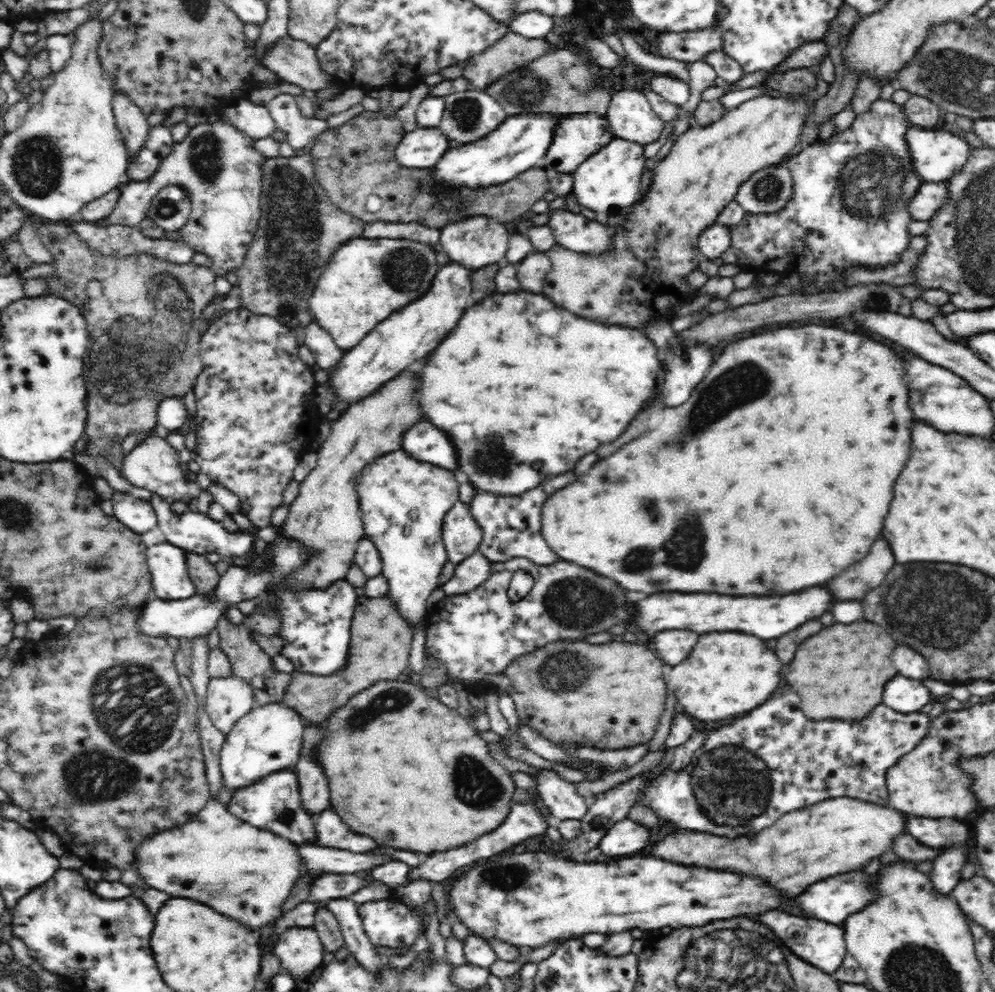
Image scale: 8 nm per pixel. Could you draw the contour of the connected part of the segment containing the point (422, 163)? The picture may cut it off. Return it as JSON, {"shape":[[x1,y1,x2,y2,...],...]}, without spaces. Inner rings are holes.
{"shape":[[438,127,418,128,401,139,396,146,396,158,408,168,428,168,436,166,445,152,451,150,452,144]]}

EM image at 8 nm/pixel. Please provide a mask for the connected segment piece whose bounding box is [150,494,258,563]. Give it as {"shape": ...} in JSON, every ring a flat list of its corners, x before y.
{"shape":[[153,494,151,505,157,514,157,524,167,538,167,541,185,551,198,553,206,556,215,552,221,556,221,560,230,563,234,559,244,558,248,552,254,548,257,537,251,533,239,530,238,532,228,532,220,521,209,517,208,514,198,512,197,509,184,511,181,515,170,511,170,500,163,499,157,494]]}

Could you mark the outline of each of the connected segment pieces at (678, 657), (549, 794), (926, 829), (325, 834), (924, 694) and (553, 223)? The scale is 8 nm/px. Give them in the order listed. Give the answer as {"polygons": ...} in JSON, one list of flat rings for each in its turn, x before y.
{"polygons":[[[668,630,664,634,656,634,654,648,669,669,688,658,696,640,698,640,698,634,692,634,686,630]],[[546,770,540,771,535,779,537,782,536,791,549,808,555,822,570,819,581,822,588,812,590,802,587,798,576,793,574,783,560,778,556,772]],[[908,818,908,832,922,844,935,849,946,849,946,846,964,845,968,840,970,824,962,824,952,818]],[[330,808,324,814,320,814,315,820,316,832,318,834,315,844,337,848,340,850,350,850,350,852,370,852,376,848,376,842,372,838,364,838,360,834,352,834,344,822,340,822,338,814]],[[896,676,884,686,884,704,904,714,920,711,922,706,930,703,932,696,922,682,904,676]],[[565,208,550,211,548,227,552,229,555,241,574,253,599,256,610,246,610,232,597,220,585,218]]]}

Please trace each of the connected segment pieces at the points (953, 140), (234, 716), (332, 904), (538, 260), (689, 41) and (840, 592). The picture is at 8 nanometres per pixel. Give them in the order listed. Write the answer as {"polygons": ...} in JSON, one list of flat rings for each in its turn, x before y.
{"polygons":[[[910,126,906,134,909,147,910,167,924,182,942,182,952,178,968,163,970,151,973,147,966,139,943,130,924,129]],[[238,677,211,678,205,702,214,727,227,735,240,718,253,709,254,693,252,686]],[[336,898,322,904,338,921,345,946,352,953,365,971,378,972,383,966,383,959,375,951,375,946,368,939,362,921,358,916,358,903,352,898]],[[528,254,520,264,516,264,520,286,528,292,542,292,545,276,550,272,551,262,547,254]],[[715,25,697,31,660,33,650,41,650,44,661,57,688,64,700,61,704,54,712,50,720,50,722,37,720,37,720,27]],[[880,538,872,544,866,558,838,574,838,578,832,578,826,586,832,590,836,600,854,598,858,601,858,598,864,598,865,593,881,585,894,564,896,560,892,558,892,550,888,550,888,542]]]}

